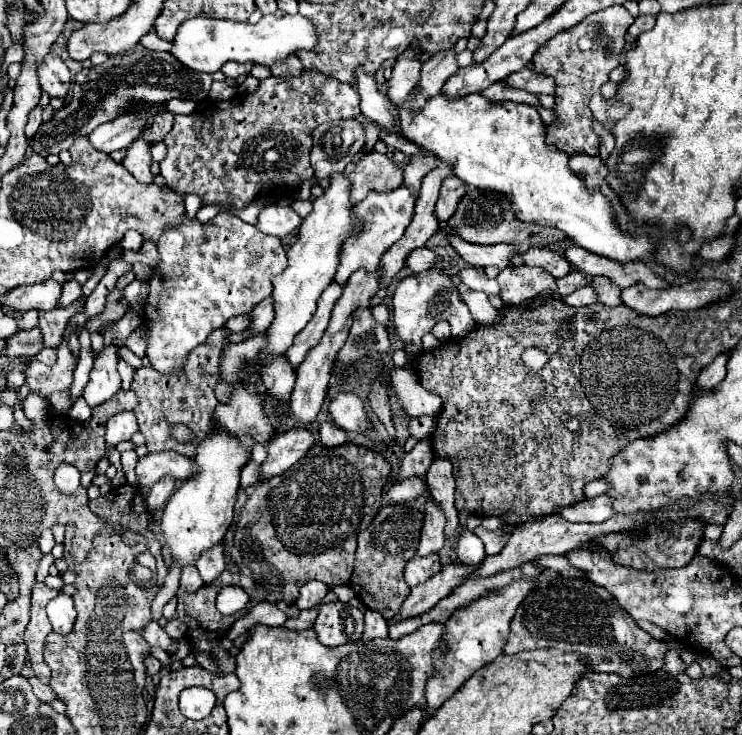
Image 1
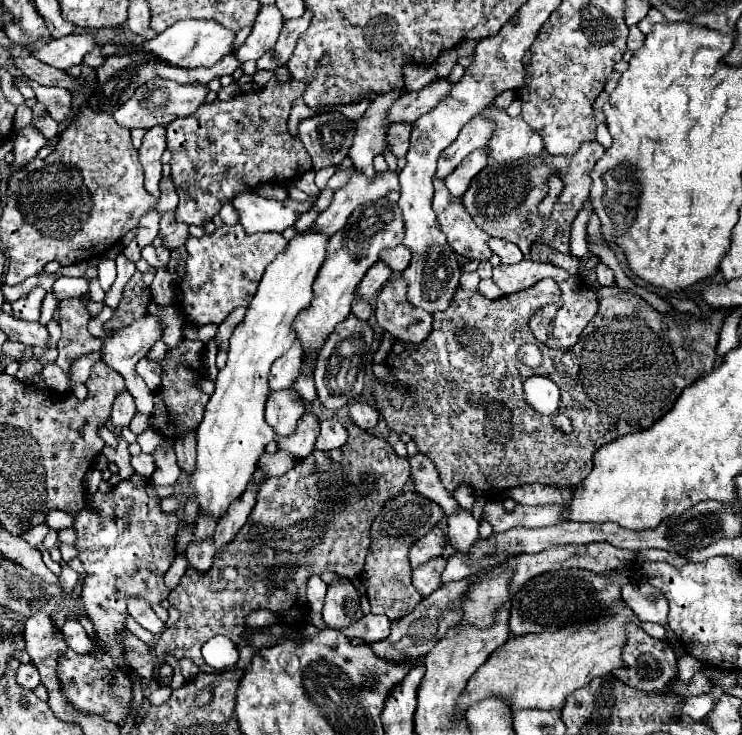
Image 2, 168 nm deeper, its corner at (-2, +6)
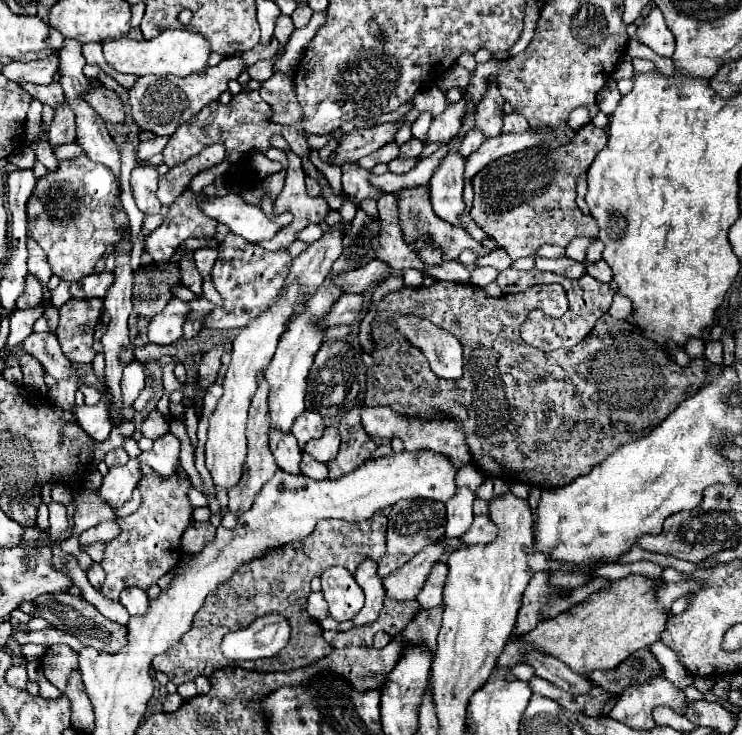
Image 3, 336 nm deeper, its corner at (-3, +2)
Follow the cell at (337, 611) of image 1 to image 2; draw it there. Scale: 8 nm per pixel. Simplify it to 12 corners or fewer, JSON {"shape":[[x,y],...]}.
{"shape":[[353,583],[329,585],[323,621],[345,629],[363,617]]}

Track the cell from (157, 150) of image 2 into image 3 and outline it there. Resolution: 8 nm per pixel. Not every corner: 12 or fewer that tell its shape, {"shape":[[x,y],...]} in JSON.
{"shape":[[154,165],[132,171],[132,195],[144,215],[158,215]]}

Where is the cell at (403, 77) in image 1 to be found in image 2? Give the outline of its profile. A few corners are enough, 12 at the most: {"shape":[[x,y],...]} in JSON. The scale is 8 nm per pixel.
{"shape":[[403,89],[375,95],[349,157],[373,177],[373,157],[385,149],[387,113]]}

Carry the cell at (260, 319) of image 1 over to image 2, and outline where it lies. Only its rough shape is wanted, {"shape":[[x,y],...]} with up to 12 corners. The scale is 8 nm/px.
{"shape":[[245,307],[233,311],[215,335],[219,349],[229,347],[229,337],[245,317]]}

